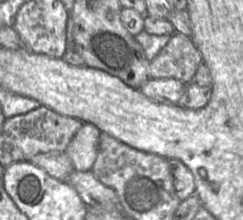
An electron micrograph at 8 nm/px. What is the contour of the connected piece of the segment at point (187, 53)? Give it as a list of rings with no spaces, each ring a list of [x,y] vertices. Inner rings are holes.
[[[174,33],[168,43],[150,61],[149,77],[174,78],[188,84],[194,81],[196,71],[202,62],[202,55],[192,37]]]

